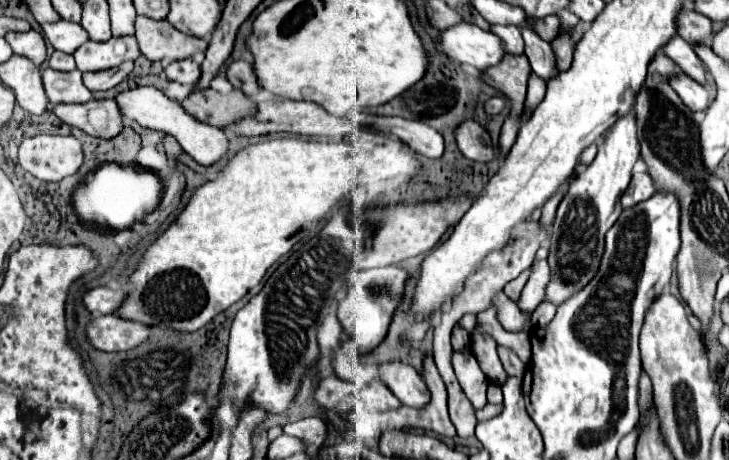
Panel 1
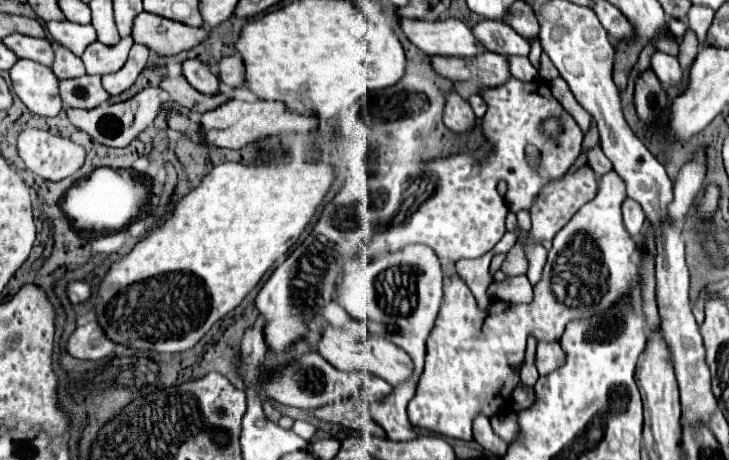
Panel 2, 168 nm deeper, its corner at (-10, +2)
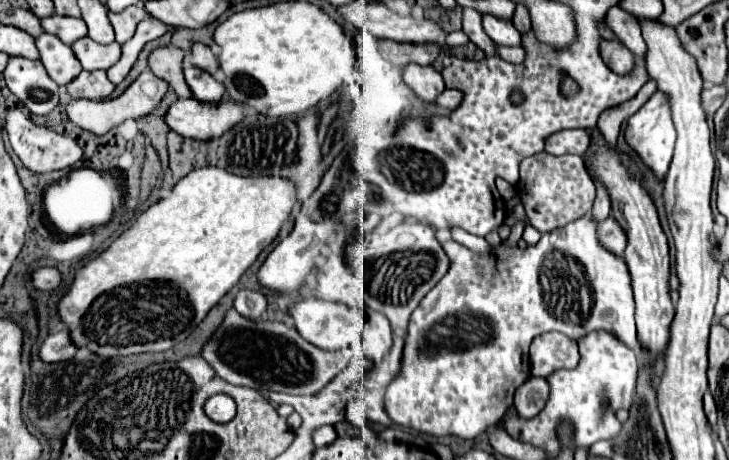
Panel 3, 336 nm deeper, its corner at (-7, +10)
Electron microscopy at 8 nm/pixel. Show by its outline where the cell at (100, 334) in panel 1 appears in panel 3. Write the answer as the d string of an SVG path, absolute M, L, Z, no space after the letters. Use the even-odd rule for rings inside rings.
M61 330L61 332L47 336L47 340L43 342L43 346L39 350L39 356L41 356L41 360L57 362L57 360L73 358L75 352L77 352L77 346L71 344L71 336L67 334L67 330Z

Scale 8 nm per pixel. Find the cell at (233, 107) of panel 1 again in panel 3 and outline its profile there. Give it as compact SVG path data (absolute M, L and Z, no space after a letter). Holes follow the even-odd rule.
M165 46L157 48L149 56L149 66L157 74L157 78L165 80L179 98L189 98L189 86L183 78L183 50Z

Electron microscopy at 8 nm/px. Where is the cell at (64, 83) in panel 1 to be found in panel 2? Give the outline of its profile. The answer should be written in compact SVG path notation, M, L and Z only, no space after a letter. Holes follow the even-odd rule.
M88 74L60 82L60 94L64 108L96 108L110 98L110 94L100 84L100 76Z

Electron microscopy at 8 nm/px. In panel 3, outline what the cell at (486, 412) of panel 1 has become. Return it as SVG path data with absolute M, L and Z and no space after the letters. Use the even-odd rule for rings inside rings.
M531 376L527 382L523 382L523 386L519 386L519 390L515 392L515 406L519 410L521 416L531 418L535 414L539 414L545 406L549 394L549 384L545 378L535 378Z

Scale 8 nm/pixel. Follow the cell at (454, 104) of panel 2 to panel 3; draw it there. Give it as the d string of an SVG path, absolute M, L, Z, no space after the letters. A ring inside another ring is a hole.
M409 64L403 72L403 80L427 104L435 104L437 96L445 90L443 76L433 66Z

